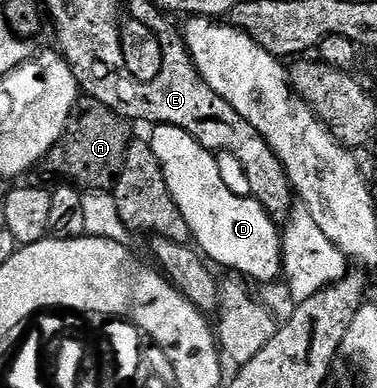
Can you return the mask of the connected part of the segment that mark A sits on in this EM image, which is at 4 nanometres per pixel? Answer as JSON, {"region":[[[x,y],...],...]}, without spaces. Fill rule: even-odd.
{"region":[[[80,97],[69,116],[61,140],[46,151],[42,159],[42,181],[51,182],[47,184],[66,184],[84,192],[110,191],[119,179],[119,173],[125,164],[125,152],[133,141],[131,129],[133,126],[128,119],[105,108],[105,104],[101,104],[96,98]]]}

